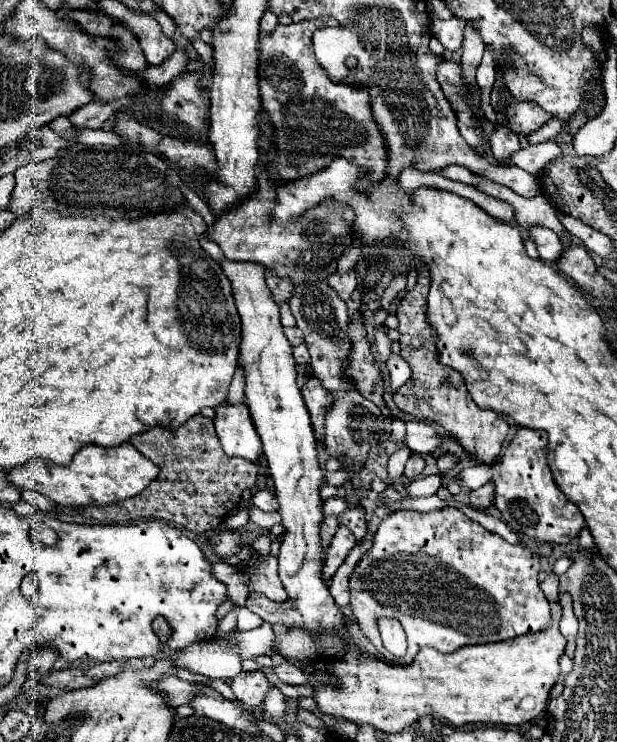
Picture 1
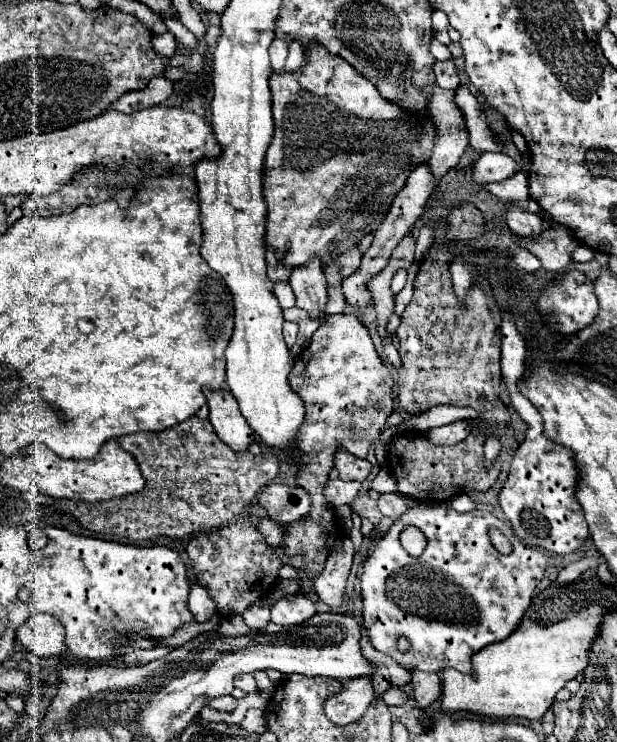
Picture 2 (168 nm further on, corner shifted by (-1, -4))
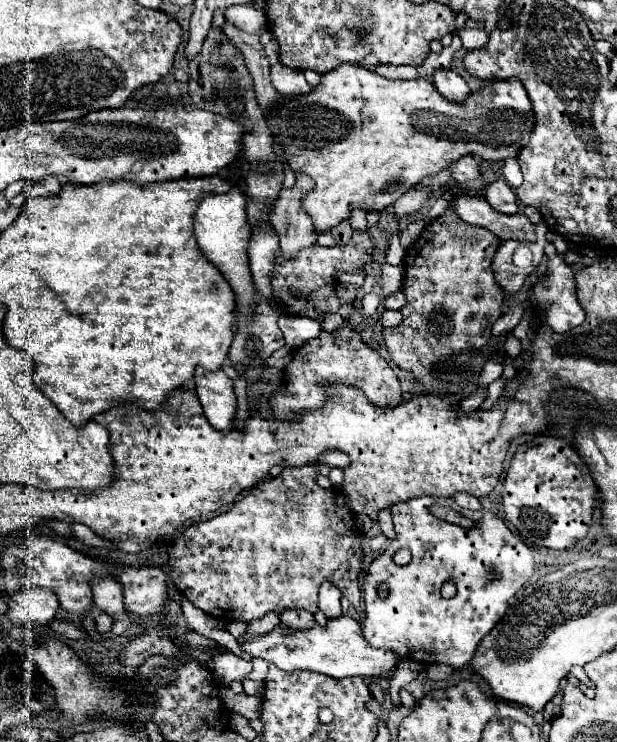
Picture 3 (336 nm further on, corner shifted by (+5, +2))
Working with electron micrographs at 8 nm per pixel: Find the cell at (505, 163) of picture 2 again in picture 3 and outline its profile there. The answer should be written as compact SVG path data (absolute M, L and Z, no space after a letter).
M462 156L458 160L458 164L452 170L452 176L456 178L456 182L466 182L466 180L474 180L482 174L482 166L474 156Z

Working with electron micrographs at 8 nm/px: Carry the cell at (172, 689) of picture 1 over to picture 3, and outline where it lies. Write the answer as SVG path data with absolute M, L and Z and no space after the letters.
M220 686L220 696L222 696L228 710L238 712L246 718L258 718L260 716L260 708L262 708L260 698L254 698L248 694L234 694L228 686Z

